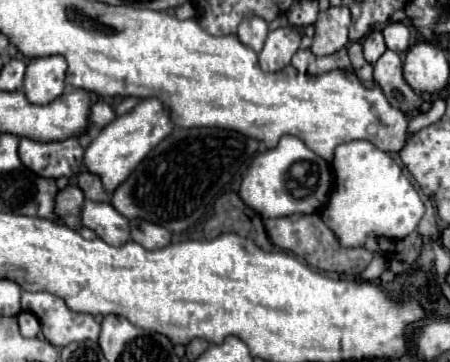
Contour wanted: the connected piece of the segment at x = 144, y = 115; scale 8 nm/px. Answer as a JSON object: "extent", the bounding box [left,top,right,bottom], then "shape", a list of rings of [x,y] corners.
{"extent":[83,99,173,193],"shape":[[[143,99],[139,101],[129,113],[113,119],[107,127],[99,131],[93,143],[85,149],[83,165],[89,173],[97,175],[103,183],[107,193],[113,193],[129,175],[131,171],[143,161],[143,157],[171,133],[173,125],[169,119],[167,109],[161,105],[159,99]]]}

